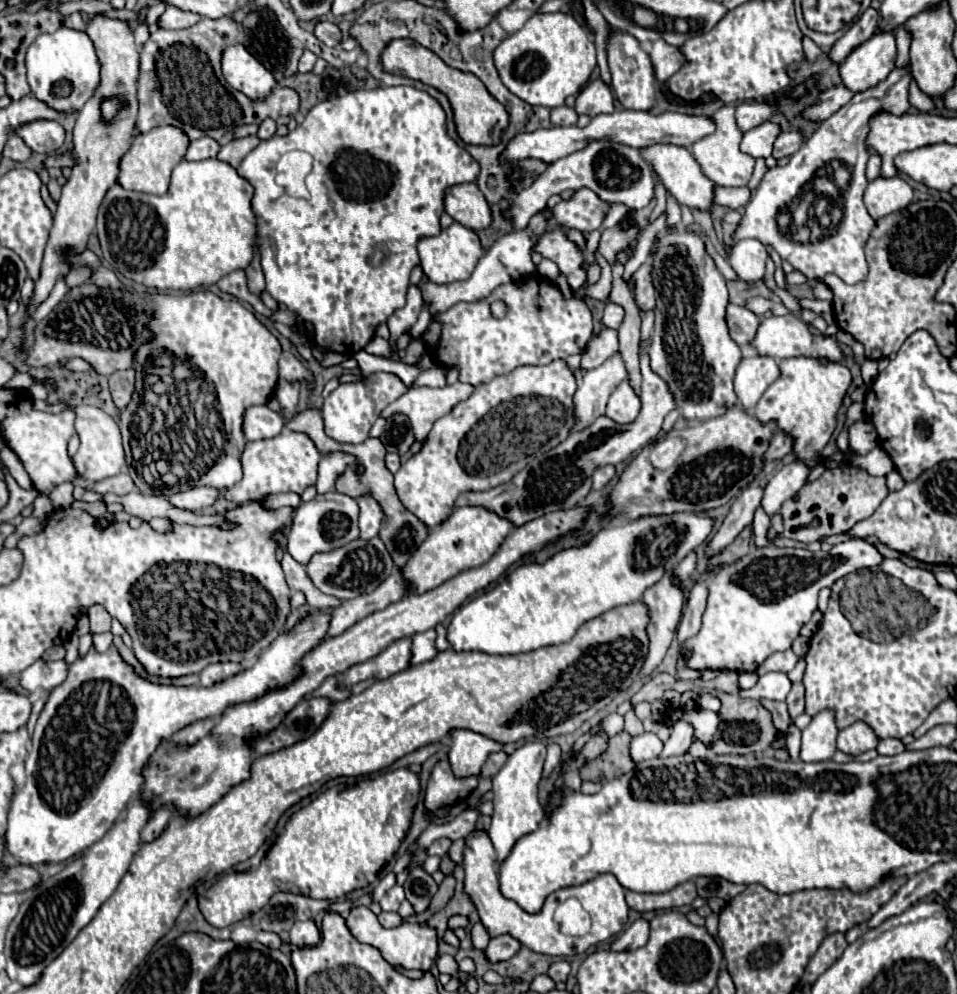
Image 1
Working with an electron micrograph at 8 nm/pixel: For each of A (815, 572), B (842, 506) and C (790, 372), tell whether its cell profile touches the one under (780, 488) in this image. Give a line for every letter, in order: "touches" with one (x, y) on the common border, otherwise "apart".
A: apart
B: touches (793, 497)
C: touches (803, 463)

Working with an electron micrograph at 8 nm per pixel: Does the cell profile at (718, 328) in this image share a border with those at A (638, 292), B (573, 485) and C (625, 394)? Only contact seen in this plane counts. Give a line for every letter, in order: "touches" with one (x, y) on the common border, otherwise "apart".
A: touches (653, 285)
B: touches (661, 378)
C: apart

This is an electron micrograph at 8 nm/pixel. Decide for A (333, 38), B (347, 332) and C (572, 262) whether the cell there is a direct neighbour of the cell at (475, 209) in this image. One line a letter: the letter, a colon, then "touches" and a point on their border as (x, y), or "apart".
A: apart
B: touches (450, 187)
C: apart

